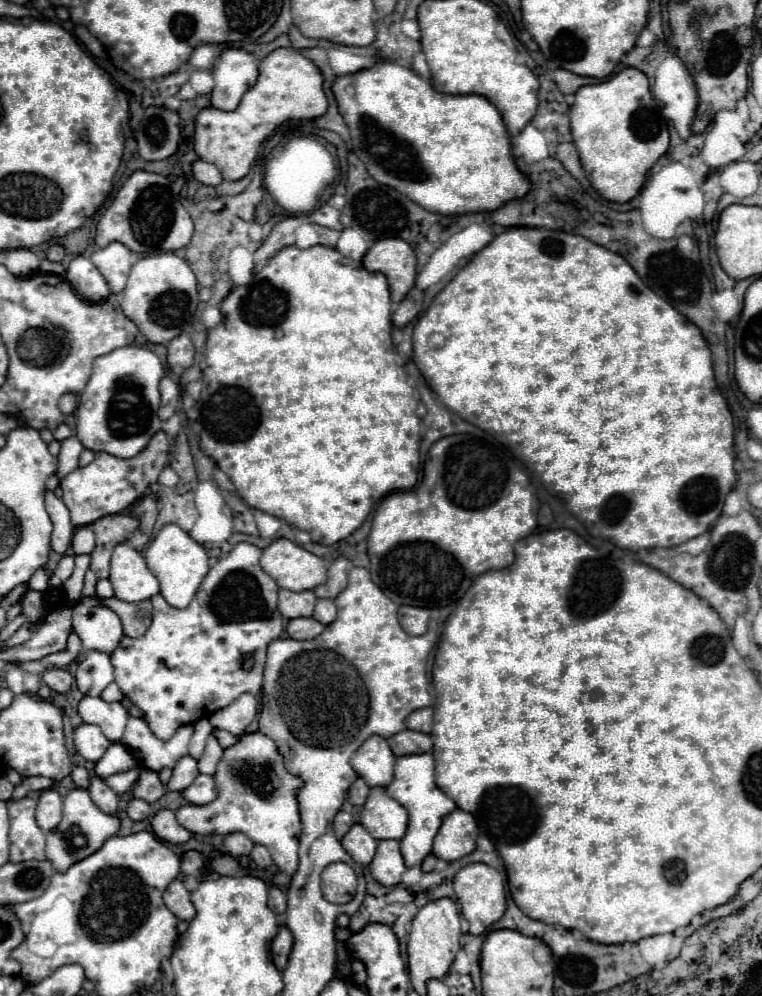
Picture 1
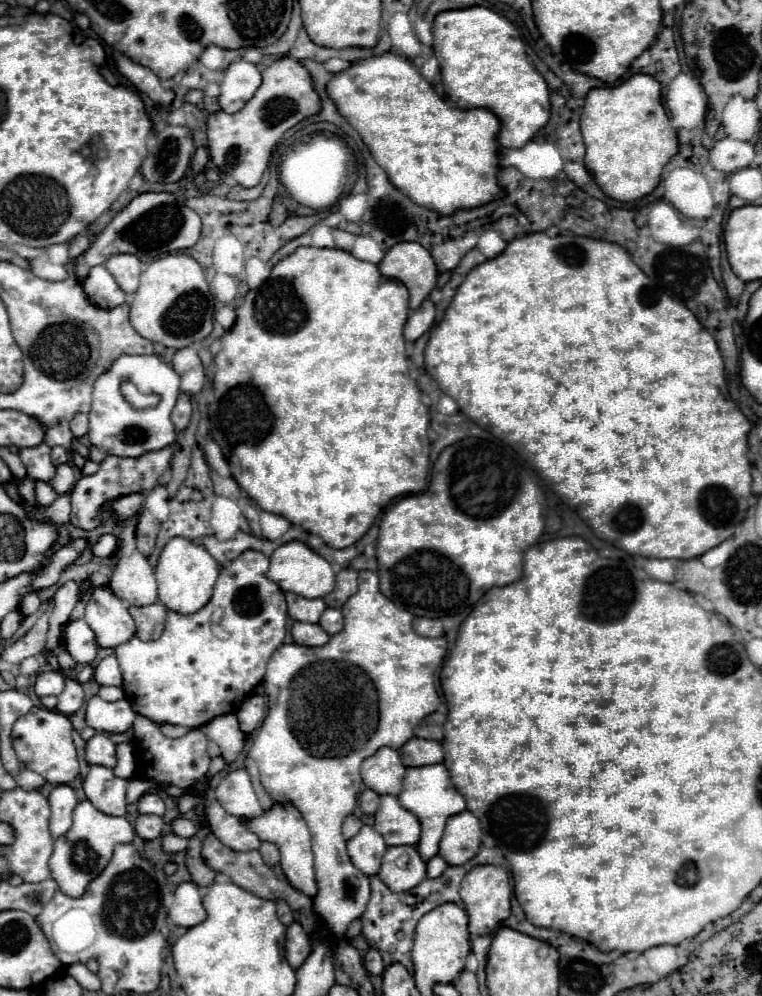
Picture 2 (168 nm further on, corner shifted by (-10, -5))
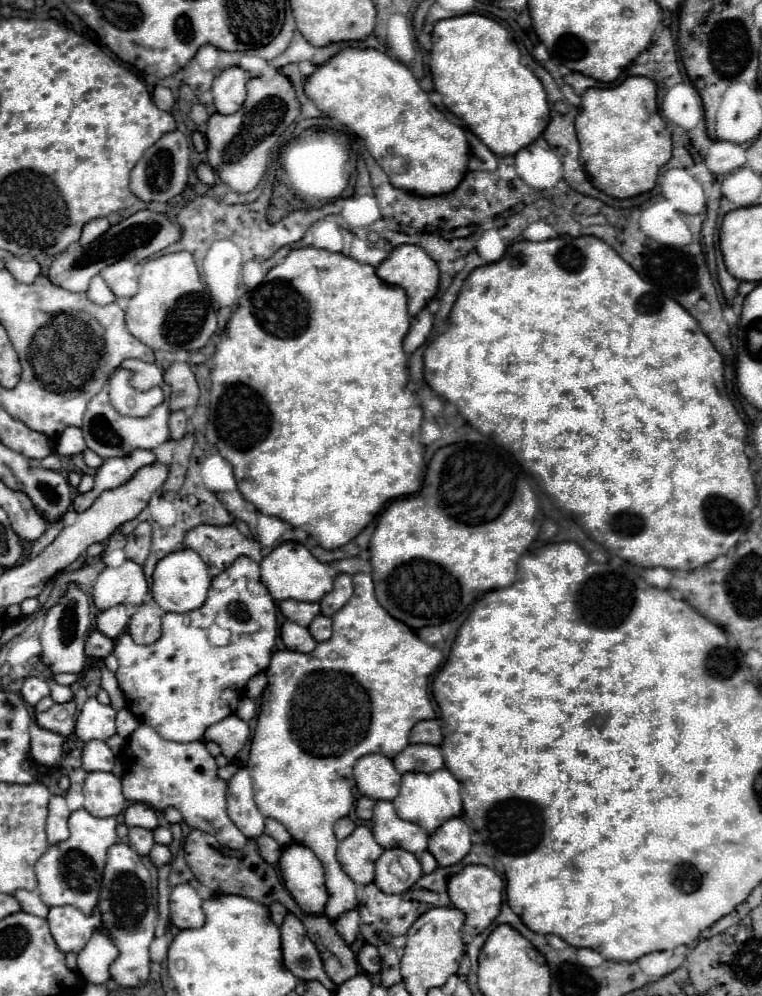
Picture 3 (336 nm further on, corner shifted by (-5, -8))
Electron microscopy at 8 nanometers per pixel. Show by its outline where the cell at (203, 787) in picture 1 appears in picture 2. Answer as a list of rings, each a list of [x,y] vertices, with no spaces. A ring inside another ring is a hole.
[[[232,770],[212,790],[212,796],[232,816],[252,818],[252,816],[262,814],[262,806],[254,794],[254,788],[252,788],[252,782],[250,782],[246,770]]]

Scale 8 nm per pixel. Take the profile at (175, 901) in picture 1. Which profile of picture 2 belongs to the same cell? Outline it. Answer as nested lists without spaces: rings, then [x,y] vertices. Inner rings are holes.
[[[182,882],[176,888],[168,916],[176,926],[184,926],[184,928],[192,928],[206,918],[202,898],[194,882]]]

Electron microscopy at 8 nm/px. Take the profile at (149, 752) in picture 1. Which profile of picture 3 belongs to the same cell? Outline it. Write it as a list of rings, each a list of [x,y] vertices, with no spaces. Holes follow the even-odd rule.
[[[137,727],[137,731],[129,737],[127,745],[129,745],[129,765],[127,765],[127,771],[123,775],[125,799],[147,803],[149,807],[159,809],[159,811],[165,811],[167,807],[175,807],[181,811],[185,823],[191,829],[201,829],[201,831],[215,835],[215,839],[223,847],[231,847],[231,849],[243,849],[245,847],[247,837],[235,827],[235,823],[231,823],[231,819],[227,815],[227,797],[225,797],[227,781],[217,775],[219,767],[215,763],[215,757],[205,749],[205,743],[201,743],[201,741],[173,743],[173,741],[159,737],[151,727]]]

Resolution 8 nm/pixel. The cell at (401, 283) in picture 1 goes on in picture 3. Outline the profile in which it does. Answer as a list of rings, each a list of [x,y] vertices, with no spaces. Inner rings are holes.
[[[399,245],[377,267],[377,275],[407,291],[409,313],[417,315],[437,295],[439,269],[435,261],[415,245]]]

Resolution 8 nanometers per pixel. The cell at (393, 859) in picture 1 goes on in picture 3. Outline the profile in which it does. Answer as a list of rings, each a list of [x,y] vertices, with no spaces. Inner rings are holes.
[[[385,849],[375,863],[375,885],[383,893],[403,893],[423,875],[417,857],[403,849]]]

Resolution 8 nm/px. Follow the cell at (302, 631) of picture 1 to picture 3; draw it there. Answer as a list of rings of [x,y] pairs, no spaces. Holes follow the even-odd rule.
[[[285,621],[281,627],[281,641],[285,643],[287,649],[301,651],[301,653],[311,653],[315,649],[315,639],[311,637],[307,627],[301,627],[297,623]]]

